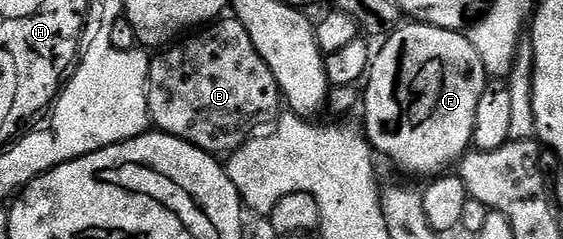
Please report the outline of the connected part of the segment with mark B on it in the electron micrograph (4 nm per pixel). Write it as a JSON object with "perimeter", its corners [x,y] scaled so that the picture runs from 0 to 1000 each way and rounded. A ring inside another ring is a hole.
{"perimeter":[[[417,75],[385,79],[268,238],[263,276],[268,515],[297,569],[314,569],[362,636],[421,636],[433,607],[435,561],[488,519],[499,464],[494,343],[480,310],[480,276],[465,259],[465,226],[451,209],[437,109]]]}

